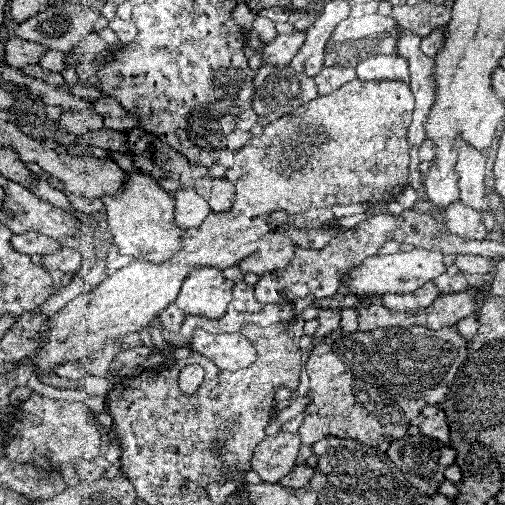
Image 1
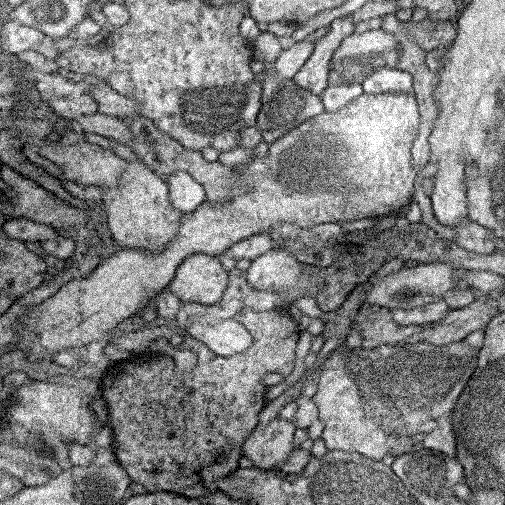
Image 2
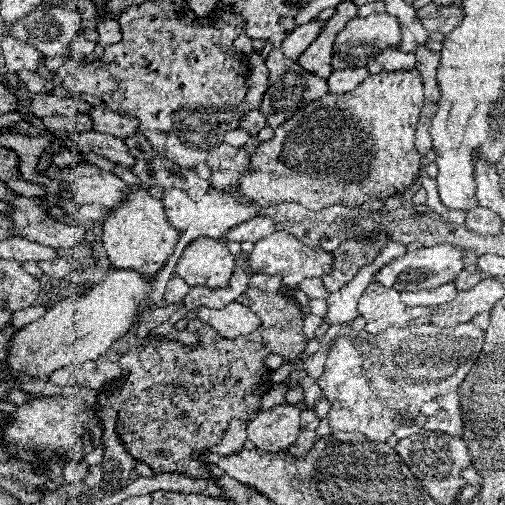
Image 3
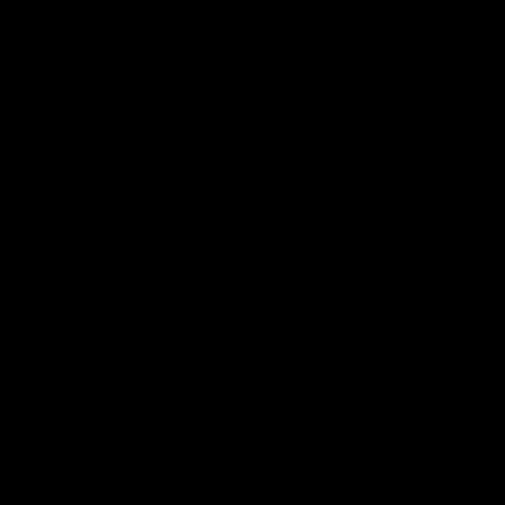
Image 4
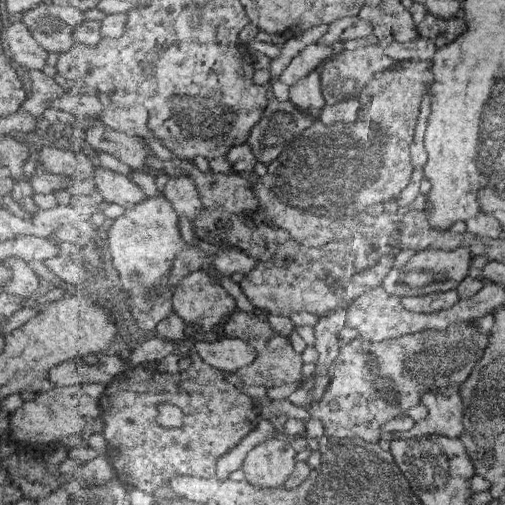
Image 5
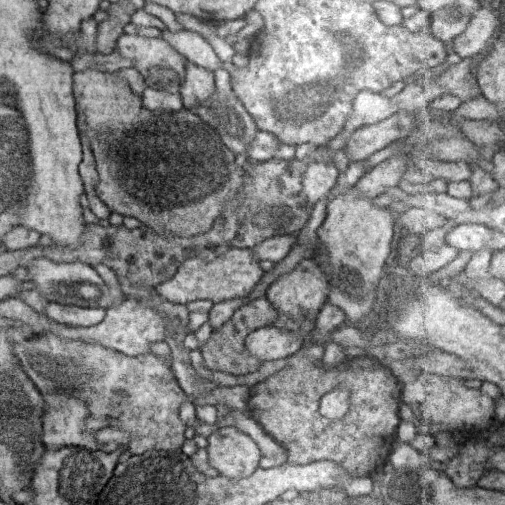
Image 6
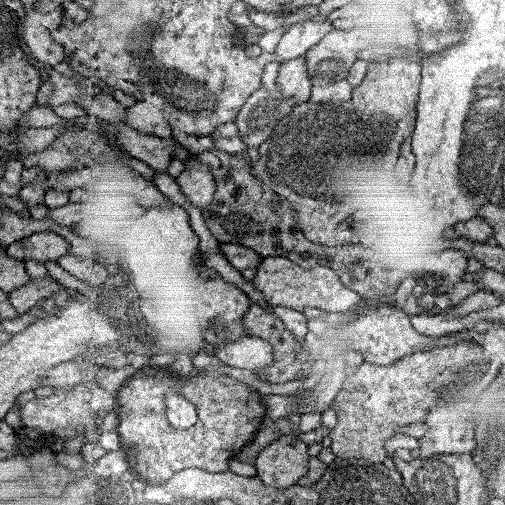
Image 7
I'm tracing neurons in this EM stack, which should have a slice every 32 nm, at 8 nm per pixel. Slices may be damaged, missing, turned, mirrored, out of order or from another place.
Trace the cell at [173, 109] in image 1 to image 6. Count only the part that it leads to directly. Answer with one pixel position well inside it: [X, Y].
[319, 47]

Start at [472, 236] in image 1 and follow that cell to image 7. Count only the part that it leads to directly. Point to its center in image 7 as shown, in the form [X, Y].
[478, 230]

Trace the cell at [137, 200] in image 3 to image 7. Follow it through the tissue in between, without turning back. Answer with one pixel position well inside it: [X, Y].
[162, 249]

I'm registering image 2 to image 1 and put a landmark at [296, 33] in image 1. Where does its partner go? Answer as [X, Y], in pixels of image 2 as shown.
[302, 48]

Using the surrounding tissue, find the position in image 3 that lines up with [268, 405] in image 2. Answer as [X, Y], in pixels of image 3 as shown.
[273, 387]

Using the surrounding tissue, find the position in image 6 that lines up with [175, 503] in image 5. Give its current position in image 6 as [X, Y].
[327, 490]

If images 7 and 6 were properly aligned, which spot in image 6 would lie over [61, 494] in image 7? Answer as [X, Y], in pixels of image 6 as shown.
[454, 486]

